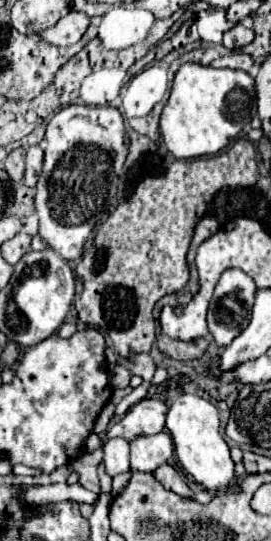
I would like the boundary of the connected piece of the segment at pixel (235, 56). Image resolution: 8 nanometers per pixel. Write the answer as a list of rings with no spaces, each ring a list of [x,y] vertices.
[[[229,52],[217,60],[211,62],[213,68],[239,68],[239,70],[245,70],[249,72],[249,68],[253,66],[253,58],[249,54],[243,54],[243,52]]]

